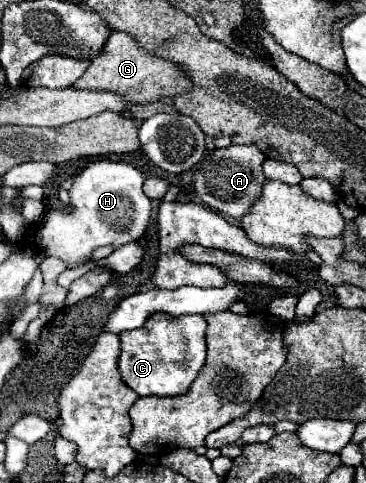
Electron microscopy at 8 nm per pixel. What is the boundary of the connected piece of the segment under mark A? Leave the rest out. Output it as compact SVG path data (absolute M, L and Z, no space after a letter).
M232 144L228 148L206 152L206 156L194 166L194 194L202 200L202 204L224 214L226 218L242 218L244 214L252 212L252 202L260 198L260 190L266 184L266 176L262 172L264 160L266 156L258 146Z

